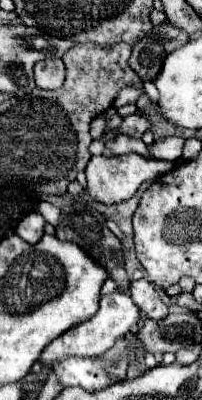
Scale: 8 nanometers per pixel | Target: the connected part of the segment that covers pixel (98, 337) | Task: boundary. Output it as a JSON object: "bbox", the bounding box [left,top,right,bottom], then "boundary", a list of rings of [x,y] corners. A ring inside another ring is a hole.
{"bbox":[41,292,141,366],"boundary":[[[113,292],[113,294],[101,296],[99,312],[93,318],[69,328],[67,332],[63,332],[55,340],[51,340],[49,346],[43,350],[41,362],[53,366],[53,362],[61,360],[63,356],[101,356],[109,348],[113,348],[113,344],[117,340],[125,338],[125,334],[129,334],[139,324],[139,320],[141,320],[141,310],[133,304],[129,294]]]}

